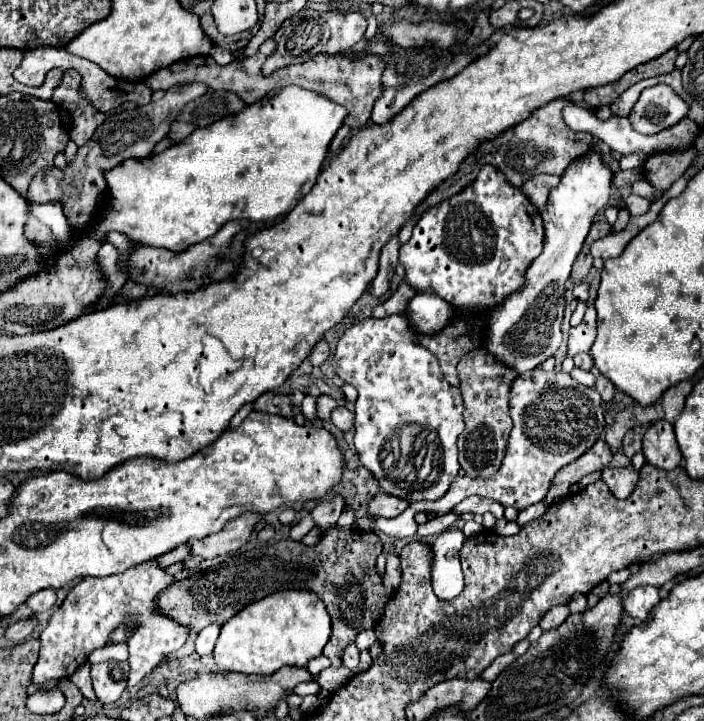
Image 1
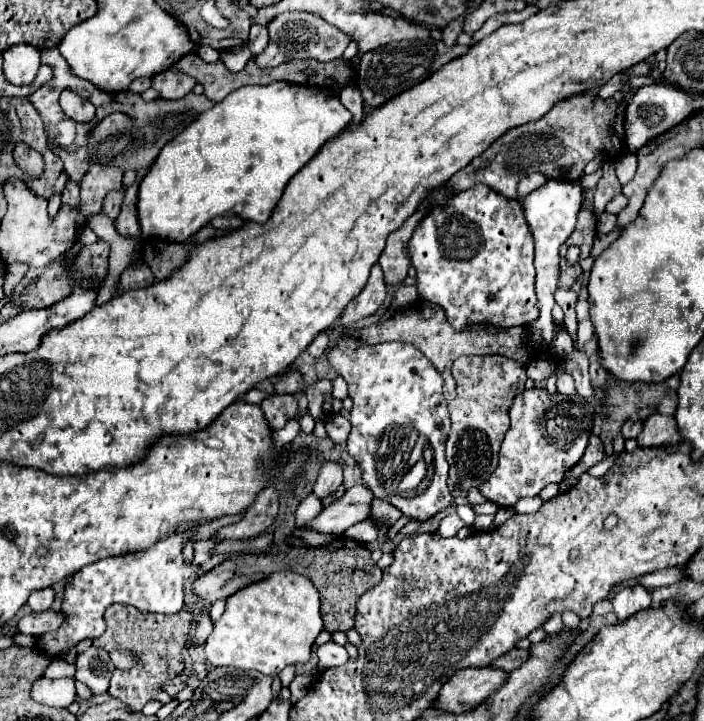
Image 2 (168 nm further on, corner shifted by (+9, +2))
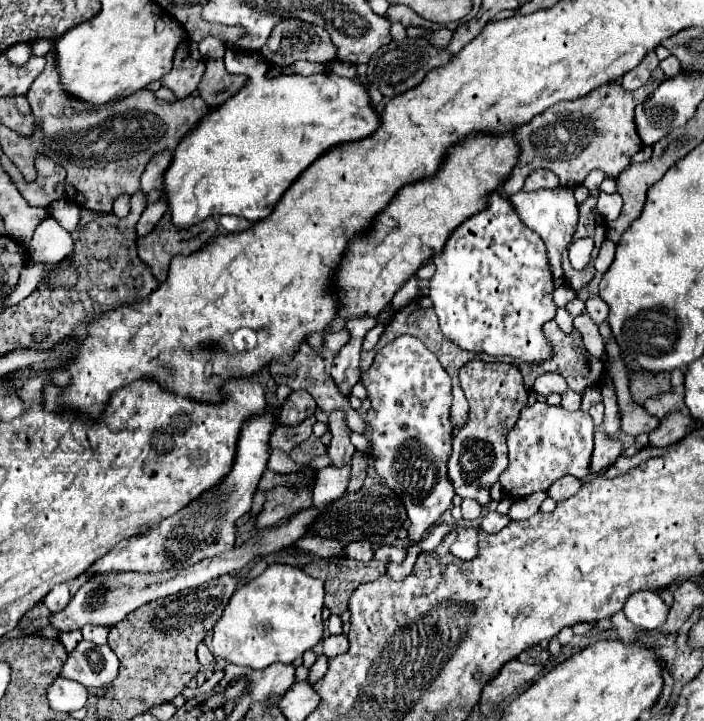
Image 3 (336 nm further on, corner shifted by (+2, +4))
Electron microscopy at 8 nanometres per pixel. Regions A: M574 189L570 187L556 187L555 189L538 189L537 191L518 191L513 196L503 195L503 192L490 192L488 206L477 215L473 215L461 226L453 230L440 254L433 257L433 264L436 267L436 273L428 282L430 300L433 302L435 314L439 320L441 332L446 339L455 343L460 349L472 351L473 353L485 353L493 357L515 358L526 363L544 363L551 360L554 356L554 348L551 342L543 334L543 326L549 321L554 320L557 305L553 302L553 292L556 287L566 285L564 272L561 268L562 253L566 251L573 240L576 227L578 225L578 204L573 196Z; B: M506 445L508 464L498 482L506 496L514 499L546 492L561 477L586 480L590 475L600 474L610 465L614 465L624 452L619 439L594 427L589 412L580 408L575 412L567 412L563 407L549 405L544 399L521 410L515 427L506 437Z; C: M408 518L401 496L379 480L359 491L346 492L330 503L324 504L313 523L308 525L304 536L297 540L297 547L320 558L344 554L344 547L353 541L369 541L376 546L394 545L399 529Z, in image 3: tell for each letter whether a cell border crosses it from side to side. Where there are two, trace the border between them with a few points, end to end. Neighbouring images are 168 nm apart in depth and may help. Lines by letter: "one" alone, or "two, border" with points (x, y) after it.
A: two, border (507, 196), (508, 202), (518, 218), (541, 239), (555, 288)
B: two, border (597, 429), (593, 434), (593, 450), (589, 461), (589, 472), (591, 474)
C: two, border (304, 536), (314, 535), (335, 539), (343, 548)

